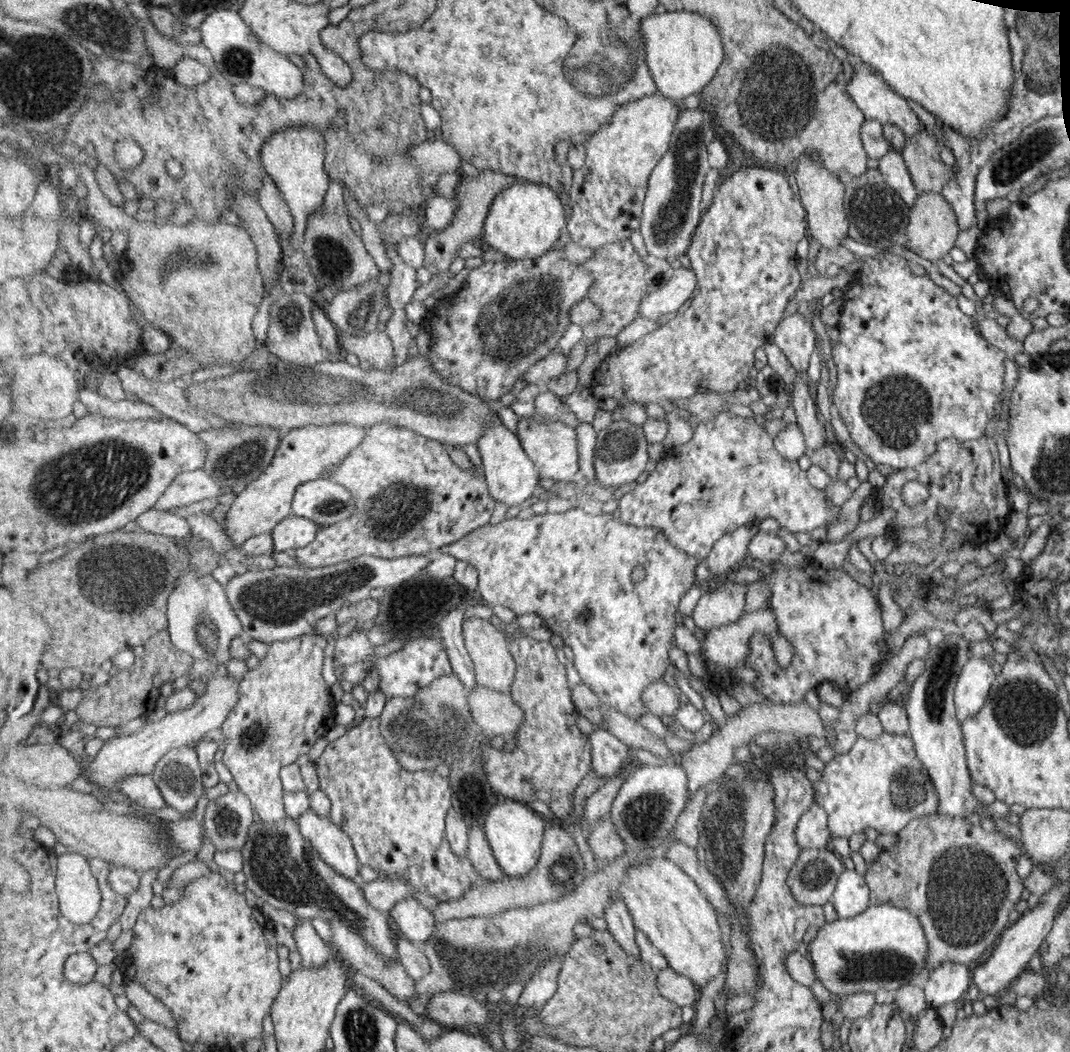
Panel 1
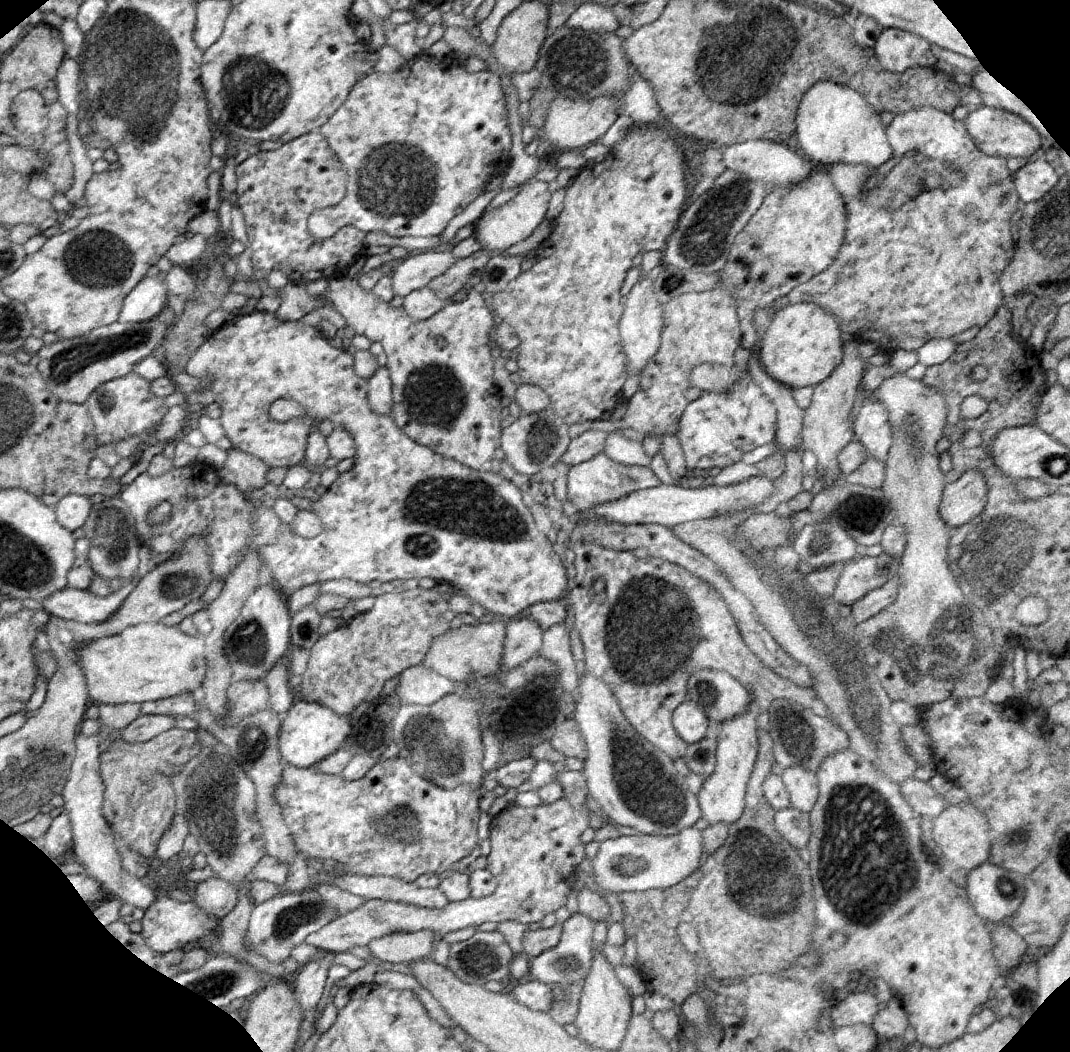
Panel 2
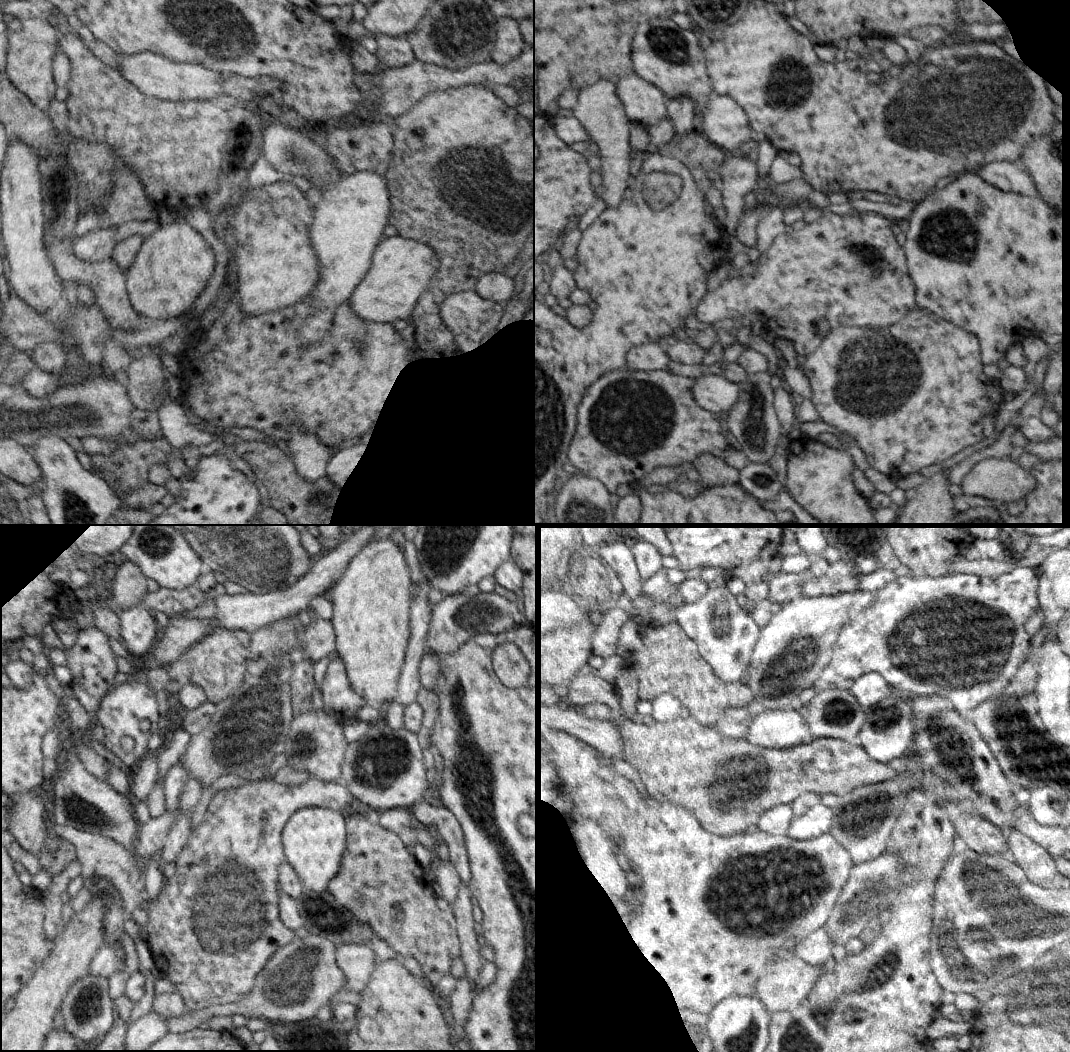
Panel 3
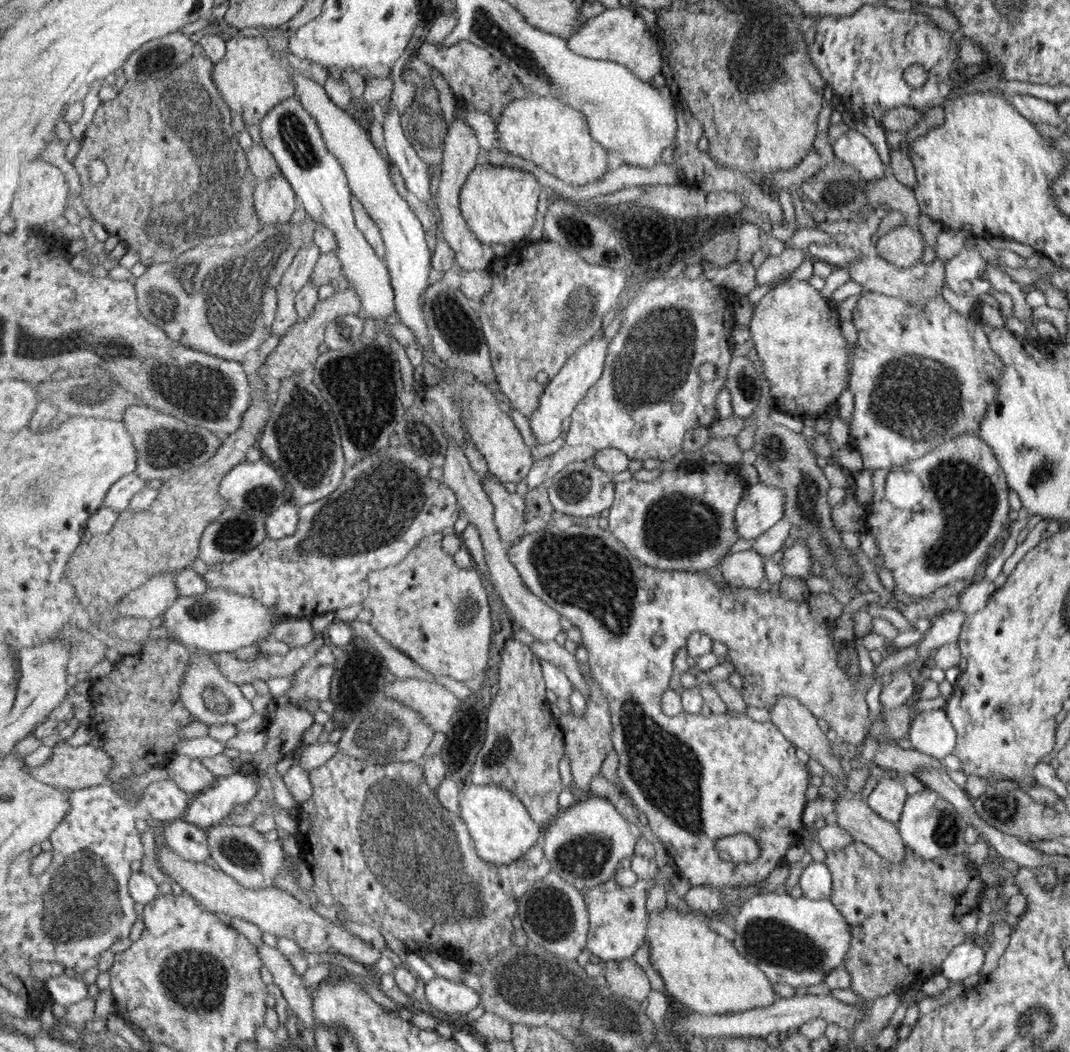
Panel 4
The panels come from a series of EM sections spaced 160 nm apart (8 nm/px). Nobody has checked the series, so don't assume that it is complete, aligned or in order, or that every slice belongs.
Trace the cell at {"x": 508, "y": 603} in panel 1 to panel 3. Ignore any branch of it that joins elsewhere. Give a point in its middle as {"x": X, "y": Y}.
{"x": 642, "y": 268}

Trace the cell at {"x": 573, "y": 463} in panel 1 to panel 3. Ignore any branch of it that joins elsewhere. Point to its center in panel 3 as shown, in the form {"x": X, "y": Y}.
{"x": 31, "y": 46}

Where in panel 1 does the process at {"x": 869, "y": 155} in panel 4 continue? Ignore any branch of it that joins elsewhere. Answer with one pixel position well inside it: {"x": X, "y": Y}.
{"x": 891, "y": 166}

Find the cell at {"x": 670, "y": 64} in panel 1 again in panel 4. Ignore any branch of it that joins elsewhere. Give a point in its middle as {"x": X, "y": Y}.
{"x": 620, "y": 35}

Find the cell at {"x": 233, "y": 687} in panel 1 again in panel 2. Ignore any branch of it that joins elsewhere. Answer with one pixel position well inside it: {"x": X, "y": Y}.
{"x": 604, "y": 1017}

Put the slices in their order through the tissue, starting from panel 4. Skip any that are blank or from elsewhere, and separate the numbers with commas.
4, 3, 2, 1

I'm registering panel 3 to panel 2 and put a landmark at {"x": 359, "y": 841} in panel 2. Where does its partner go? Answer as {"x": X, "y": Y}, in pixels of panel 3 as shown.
{"x": 203, "y": 893}

